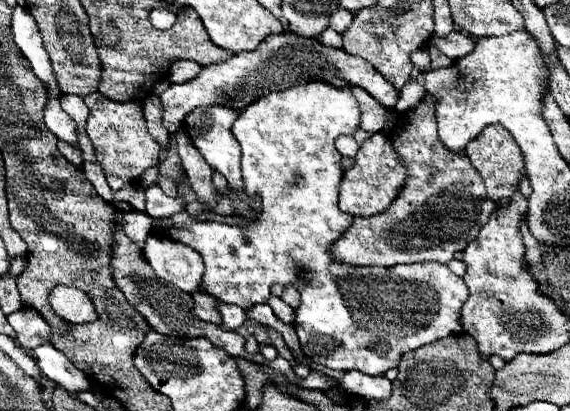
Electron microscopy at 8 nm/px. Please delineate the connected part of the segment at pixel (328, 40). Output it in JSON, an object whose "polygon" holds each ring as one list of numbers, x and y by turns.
{"polygon":[[325,28,323,32,321,32,321,38,319,38,325,46,337,46,337,48,341,48,341,34,337,34,335,30,331,30,331,28]]}

